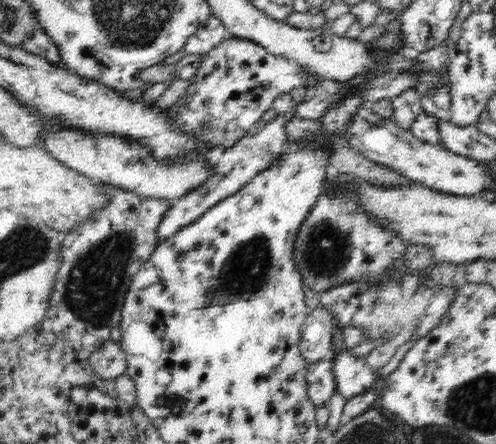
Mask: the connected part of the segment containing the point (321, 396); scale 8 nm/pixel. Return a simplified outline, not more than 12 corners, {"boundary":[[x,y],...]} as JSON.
{"boundary":[[333,359],[310,364],[306,394],[323,409],[336,393]]}

